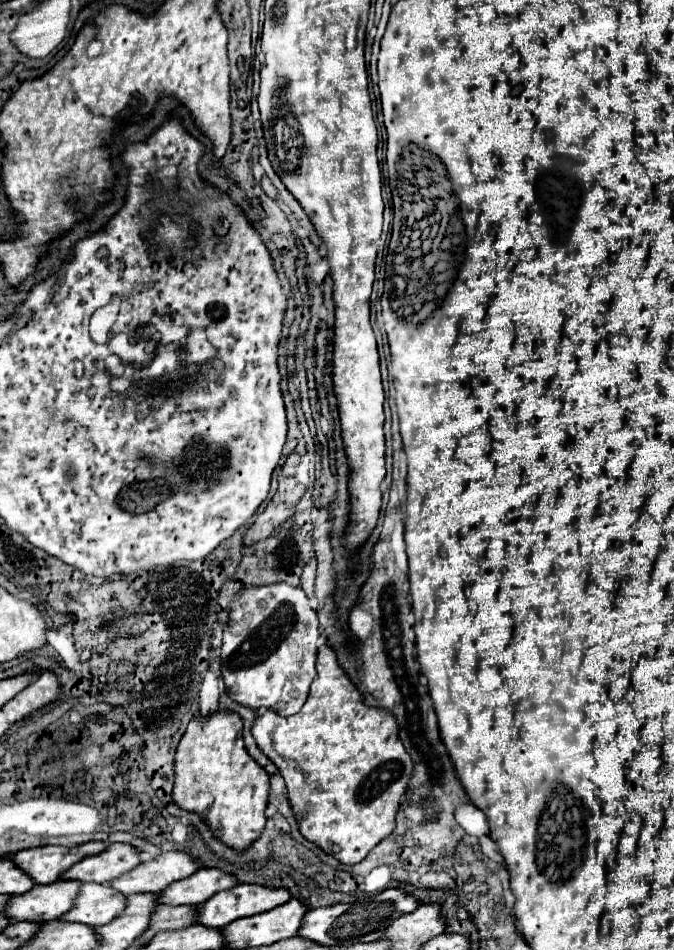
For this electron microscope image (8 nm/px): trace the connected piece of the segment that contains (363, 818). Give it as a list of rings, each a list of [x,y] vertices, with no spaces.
[[[319,646],[317,668],[319,674],[311,684],[311,692],[303,708],[279,722],[271,722],[271,710],[267,710],[255,720],[253,738],[285,778],[301,834],[325,852],[333,854],[339,862],[357,864],[375,848],[375,844],[395,830],[395,816],[413,776],[413,760],[399,738],[395,716],[385,708],[365,704],[357,686],[339,666],[331,646]]]

